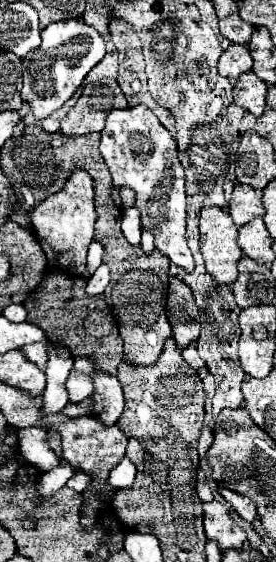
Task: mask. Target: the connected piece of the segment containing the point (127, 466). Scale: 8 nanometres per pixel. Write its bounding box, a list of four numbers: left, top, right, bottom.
[107,457,135,489]

